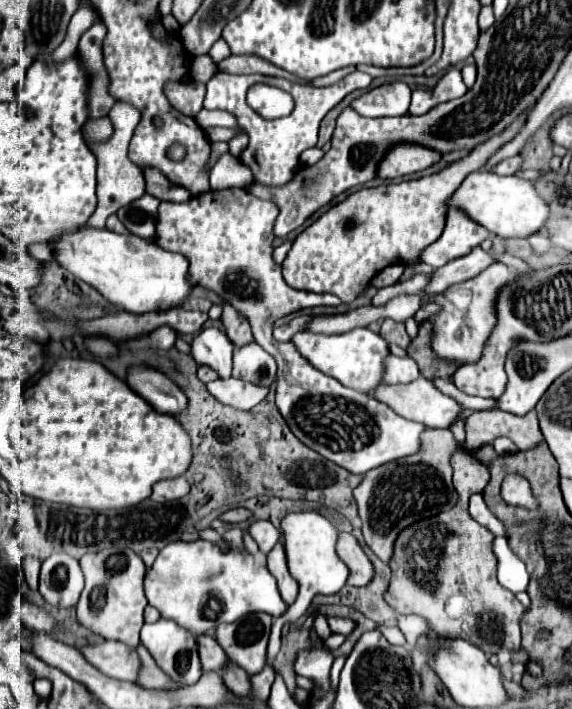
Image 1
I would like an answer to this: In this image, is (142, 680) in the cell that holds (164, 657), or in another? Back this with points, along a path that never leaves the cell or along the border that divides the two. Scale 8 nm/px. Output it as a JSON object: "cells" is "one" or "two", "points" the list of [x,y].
{"cells":"two","points":[[140,644],[143,644],[149,650],[154,662],[179,687]]}

